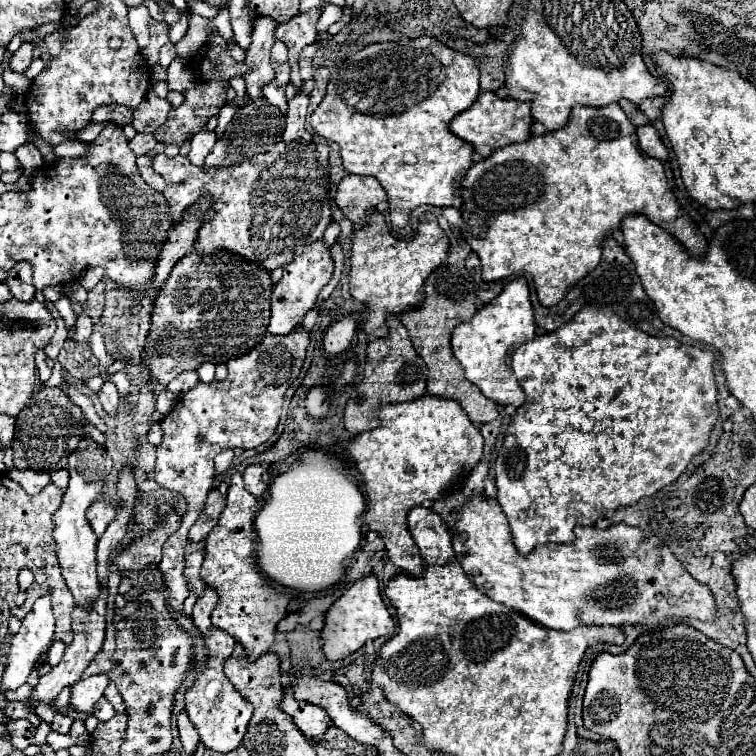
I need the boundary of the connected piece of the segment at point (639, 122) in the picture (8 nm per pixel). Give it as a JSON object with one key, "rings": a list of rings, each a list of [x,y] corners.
{"rings":[[[621,100],[619,102],[621,104],[621,108],[625,110],[625,114],[627,114],[627,118],[635,124],[635,126],[643,126],[643,124],[649,124],[649,118],[635,106],[635,104],[631,104],[629,100]]]}

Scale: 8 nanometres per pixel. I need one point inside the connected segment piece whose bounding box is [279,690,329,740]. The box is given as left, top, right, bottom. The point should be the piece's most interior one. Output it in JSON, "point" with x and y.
{"point":[312,720]}

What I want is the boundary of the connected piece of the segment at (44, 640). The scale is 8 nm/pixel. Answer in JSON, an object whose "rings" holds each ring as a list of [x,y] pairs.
{"rings":[[[45,592],[41,598],[35,600],[31,612],[27,612],[27,616],[21,622],[21,630],[11,640],[11,650],[7,656],[7,670],[3,674],[3,684],[1,684],[3,690],[15,690],[23,682],[27,682],[31,668],[35,666],[39,656],[51,648],[53,638],[55,638],[55,616],[51,608],[51,592]]]}

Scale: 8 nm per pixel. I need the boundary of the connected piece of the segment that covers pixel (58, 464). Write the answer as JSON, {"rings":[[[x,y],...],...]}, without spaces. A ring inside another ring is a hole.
{"rings":[[[43,386],[31,396],[29,404],[17,416],[15,438],[11,444],[15,452],[15,466],[43,472],[55,472],[59,468],[65,468],[67,456],[77,448],[81,432],[81,410],[77,410],[77,406],[59,388]]]}

